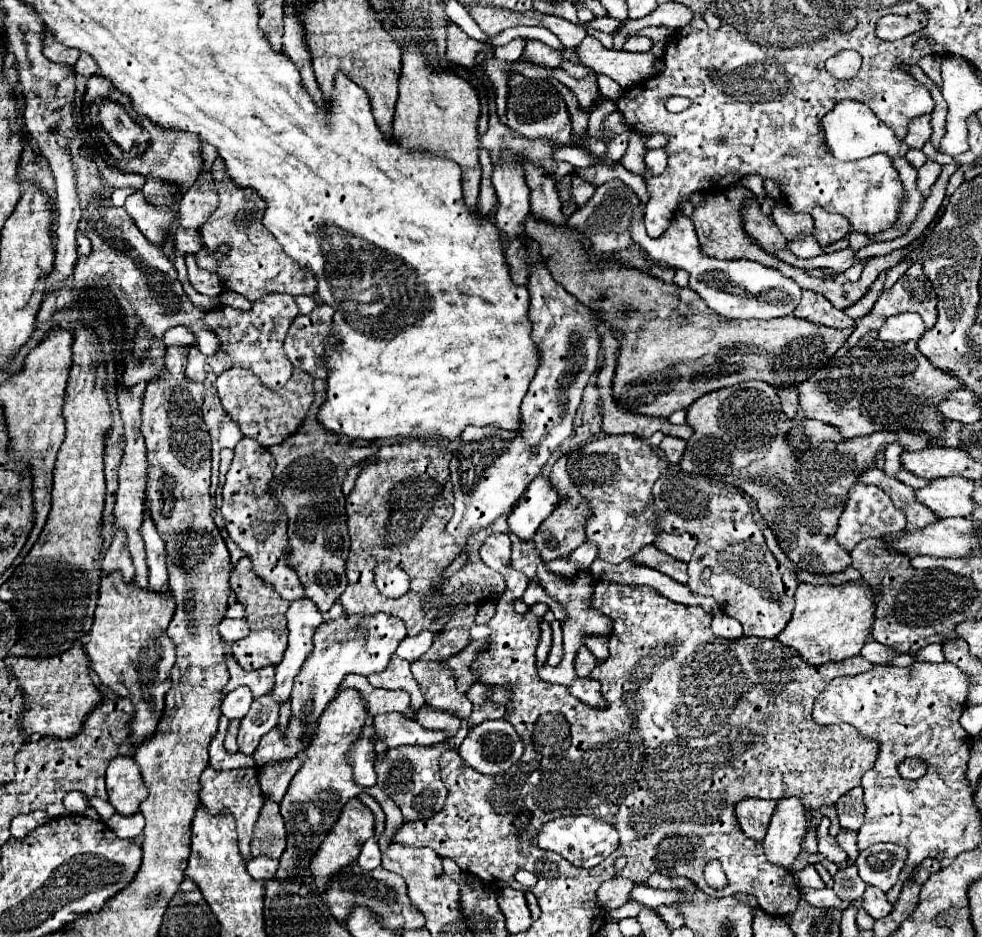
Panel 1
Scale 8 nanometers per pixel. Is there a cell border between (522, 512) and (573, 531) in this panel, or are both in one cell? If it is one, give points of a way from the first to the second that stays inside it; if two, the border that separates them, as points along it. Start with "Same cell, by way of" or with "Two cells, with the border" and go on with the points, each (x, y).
Two cells, with the border (532, 541), (541, 523), (549, 515), (552, 515), (560, 499), (557, 491), (550, 484), (549, 478)

